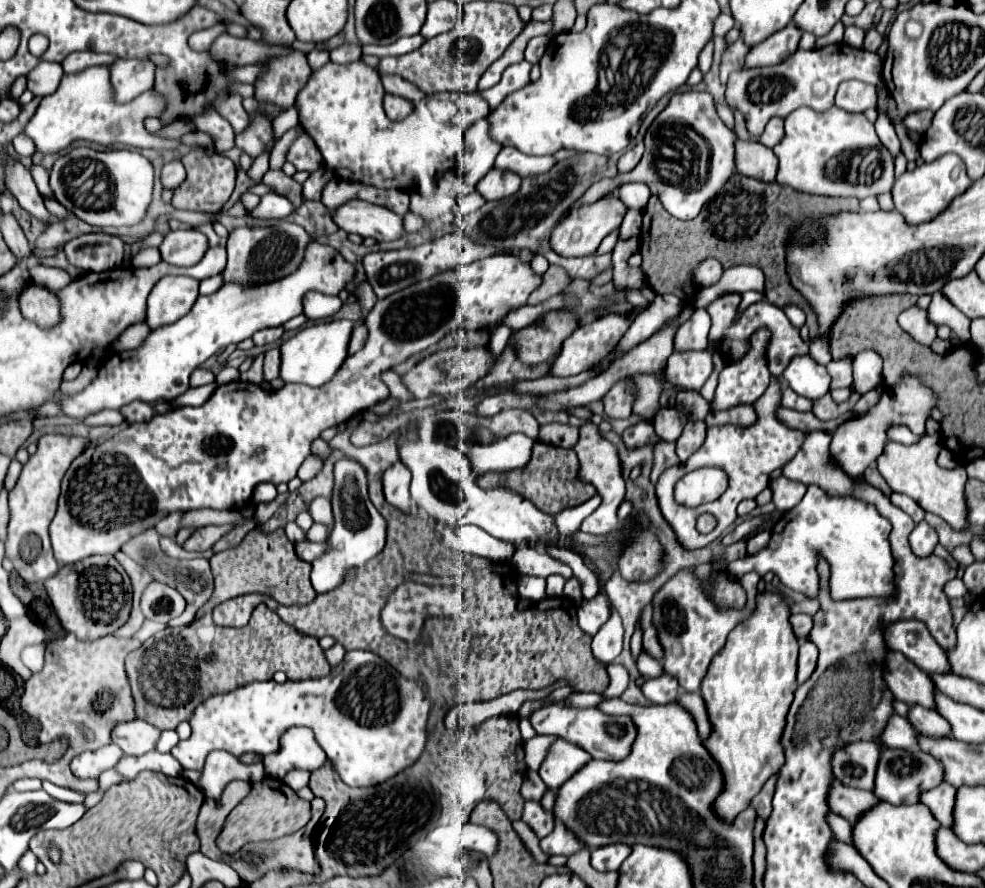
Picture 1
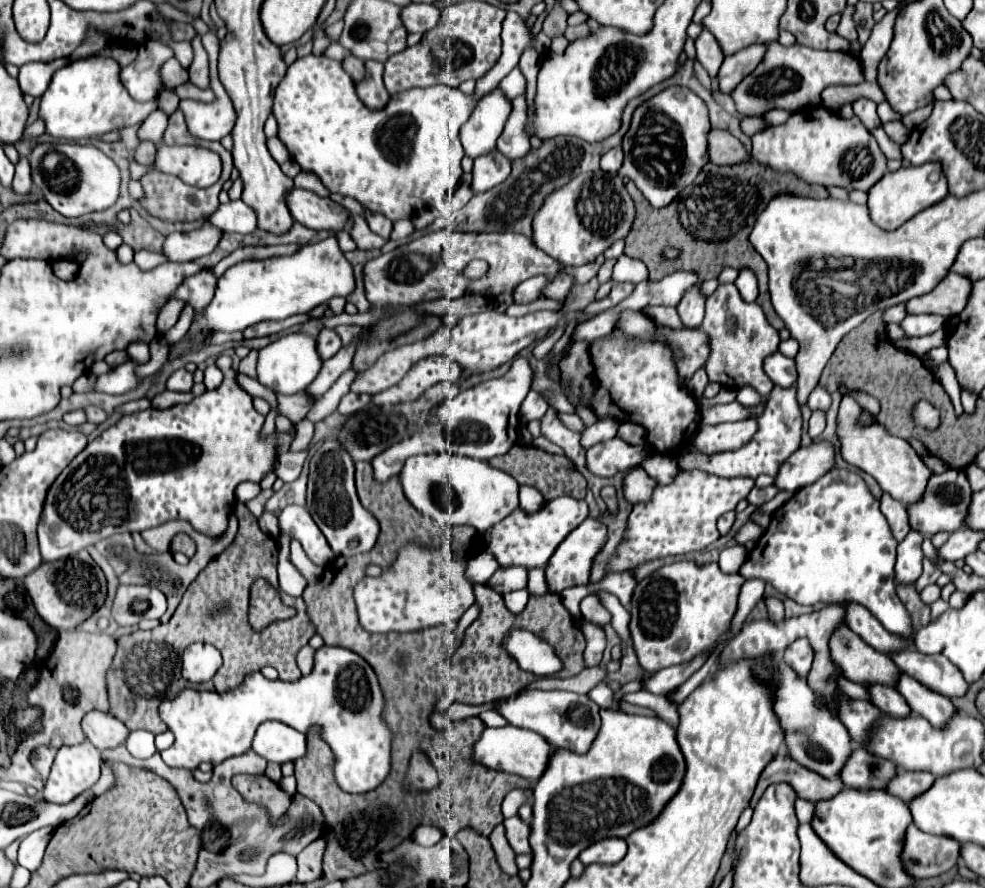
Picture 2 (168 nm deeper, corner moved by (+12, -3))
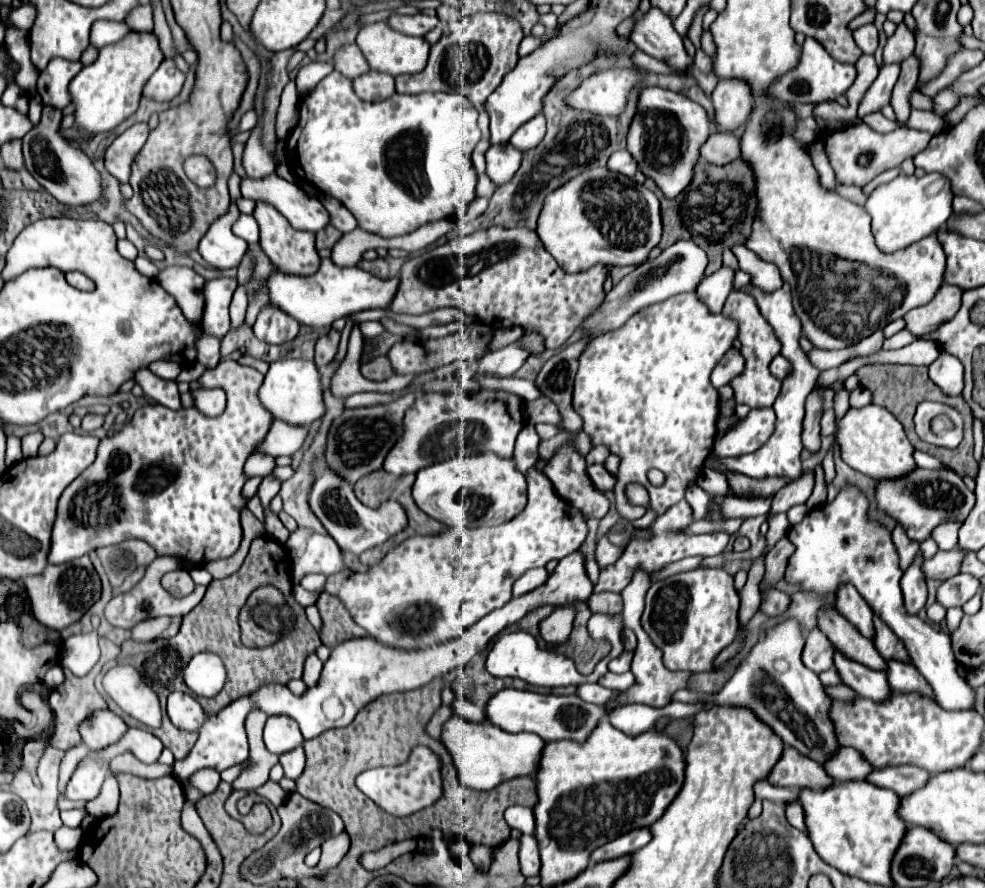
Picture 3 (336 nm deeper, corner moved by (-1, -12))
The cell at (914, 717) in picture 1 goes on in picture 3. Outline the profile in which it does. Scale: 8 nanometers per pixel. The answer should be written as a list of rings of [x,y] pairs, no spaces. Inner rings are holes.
[[[834,650],[834,668],[842,684],[852,688],[858,696],[870,698],[874,702],[882,702],[890,694],[890,686],[886,684],[884,672],[872,670],[860,662],[854,662],[838,650]]]

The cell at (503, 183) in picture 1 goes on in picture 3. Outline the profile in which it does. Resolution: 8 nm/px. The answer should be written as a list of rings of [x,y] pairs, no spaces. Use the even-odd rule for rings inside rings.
[[[512,144],[490,146],[486,152],[486,174],[496,186],[502,186],[506,180],[510,180],[510,176],[514,176],[520,162],[522,152]]]

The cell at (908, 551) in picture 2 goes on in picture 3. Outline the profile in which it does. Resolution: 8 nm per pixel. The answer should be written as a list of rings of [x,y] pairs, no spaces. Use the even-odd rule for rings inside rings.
[[[918,554],[914,564],[904,572],[902,580],[900,580],[900,588],[902,588],[902,596],[904,596],[904,608],[908,614],[918,614],[924,604],[926,604],[926,582],[922,580],[922,572],[920,572],[920,564],[922,564],[922,556]]]

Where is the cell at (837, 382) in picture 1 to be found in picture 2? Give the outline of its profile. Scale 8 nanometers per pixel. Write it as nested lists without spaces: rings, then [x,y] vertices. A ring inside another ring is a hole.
[[[817,385],[813,391],[811,391],[811,395],[809,395],[809,407],[815,411],[815,409],[829,409],[829,405],[831,405],[831,395],[827,393],[827,389],[825,387],[821,387],[821,385]]]

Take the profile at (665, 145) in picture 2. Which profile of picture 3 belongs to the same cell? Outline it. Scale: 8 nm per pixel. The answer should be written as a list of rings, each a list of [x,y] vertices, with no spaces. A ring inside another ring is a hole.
[[[646,86],[638,96],[638,110],[626,134],[626,150],[638,162],[644,176],[654,178],[660,190],[668,198],[674,198],[686,188],[686,184],[690,184],[694,164],[698,162],[698,144],[702,144],[708,134],[710,118],[700,104],[682,94],[658,86]]]

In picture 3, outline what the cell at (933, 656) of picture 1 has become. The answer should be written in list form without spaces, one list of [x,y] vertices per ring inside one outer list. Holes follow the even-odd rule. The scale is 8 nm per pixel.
[[[840,584],[836,592],[836,610],[850,622],[854,624],[864,636],[874,636],[874,626],[872,626],[872,608],[862,600],[856,588],[852,584]]]

